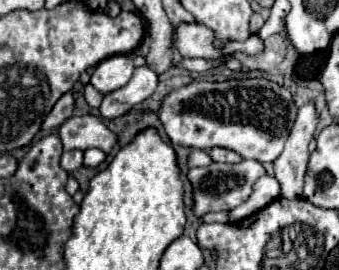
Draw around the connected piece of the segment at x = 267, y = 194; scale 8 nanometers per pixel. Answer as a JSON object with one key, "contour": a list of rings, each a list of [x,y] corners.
{"contour":[[[261,176],[253,184],[251,196],[243,204],[239,204],[237,208],[229,210],[229,222],[241,222],[243,218],[247,218],[253,212],[261,210],[263,206],[267,206],[280,196],[280,188],[280,184],[274,176]]]}

